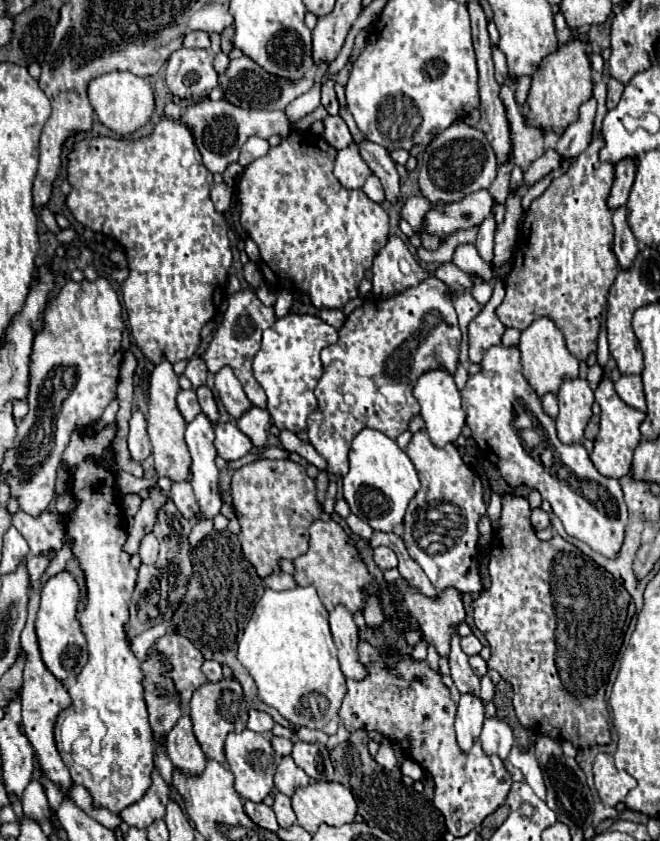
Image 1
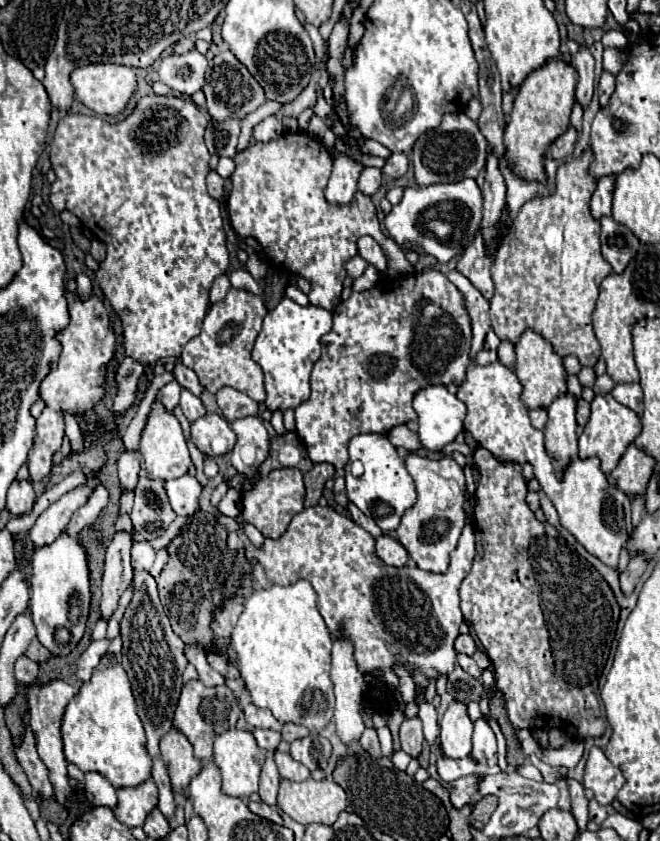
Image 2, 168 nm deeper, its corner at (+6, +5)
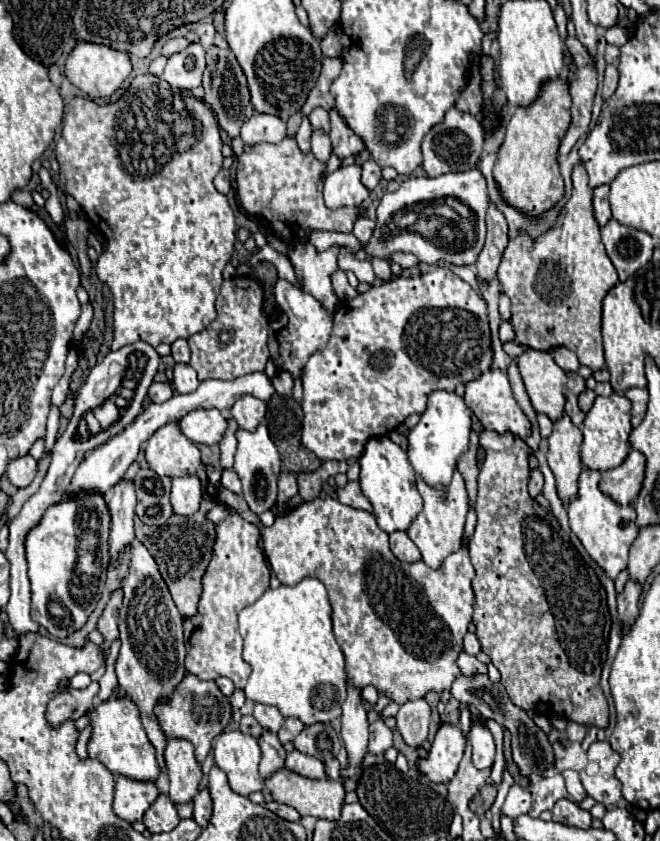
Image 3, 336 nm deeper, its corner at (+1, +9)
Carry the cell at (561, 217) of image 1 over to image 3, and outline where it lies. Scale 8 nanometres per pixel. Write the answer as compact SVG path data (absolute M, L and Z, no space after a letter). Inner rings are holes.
M579 162L573 172L573 192L571 198L565 202L563 210L557 216L557 222L553 228L549 228L545 234L531 238L527 232L519 232L515 238L511 238L501 266L497 270L497 280L501 282L503 292L511 298L511 326L515 330L515 344L529 346L533 350L551 350L557 346L565 346L571 352L577 354L579 362L589 366L591 370L605 368L603 358L603 344L601 344L601 300L605 298L607 290L611 290L617 284L617 272L611 264L605 246L599 236L599 224L593 216L593 188L587 184L587 172L583 168L583 162Z

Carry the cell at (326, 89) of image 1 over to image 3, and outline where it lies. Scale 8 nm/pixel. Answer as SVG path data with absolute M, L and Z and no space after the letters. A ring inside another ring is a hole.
M315 108L315 110L309 114L309 118L311 118L313 128L323 128L323 130L327 132L327 124L329 124L329 112L327 112L325 108Z

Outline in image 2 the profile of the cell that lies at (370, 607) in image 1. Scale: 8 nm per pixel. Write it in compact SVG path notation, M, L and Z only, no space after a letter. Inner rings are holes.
M394 666L394 670L396 670L396 674L400 676L400 694L402 694L402 700L404 700L404 704L408 704L410 700L414 700L414 694L416 694L416 684L414 684L414 680L408 676L408 672L402 668L402 666Z

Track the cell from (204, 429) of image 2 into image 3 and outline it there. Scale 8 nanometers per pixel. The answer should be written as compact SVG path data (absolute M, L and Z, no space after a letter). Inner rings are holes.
M195 410L179 420L179 428L191 442L215 446L223 440L227 420L219 410Z

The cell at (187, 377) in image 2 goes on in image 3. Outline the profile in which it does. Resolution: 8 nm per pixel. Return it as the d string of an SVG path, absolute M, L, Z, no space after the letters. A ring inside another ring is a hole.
M175 340L175 344L171 344L171 356L177 364L189 364L191 360L191 352L189 352L189 344L187 340Z

